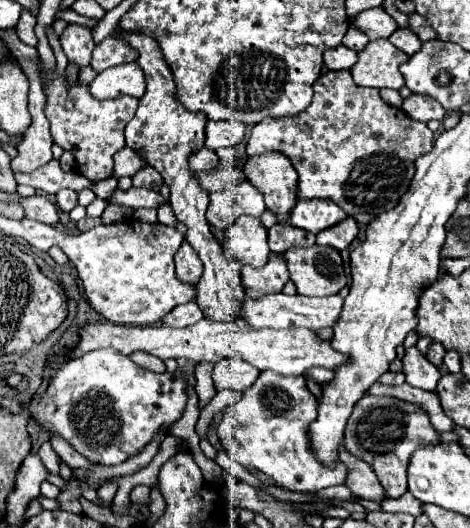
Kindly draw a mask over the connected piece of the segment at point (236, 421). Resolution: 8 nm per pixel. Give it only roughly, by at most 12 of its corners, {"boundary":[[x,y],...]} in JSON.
{"boundary":[[263,372],[225,410],[225,450],[277,488],[345,484],[309,442],[303,376]]}

